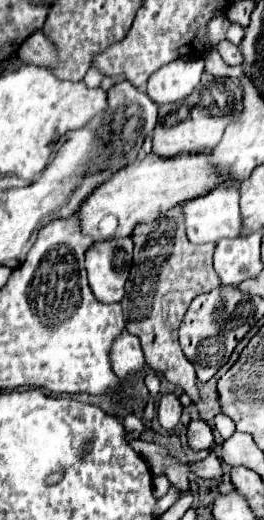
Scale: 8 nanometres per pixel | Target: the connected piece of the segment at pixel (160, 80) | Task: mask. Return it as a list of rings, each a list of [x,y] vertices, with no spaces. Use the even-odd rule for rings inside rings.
[[[179,58],[151,74],[147,82],[147,96],[155,104],[171,104],[187,98],[199,84],[203,74],[201,58]]]

